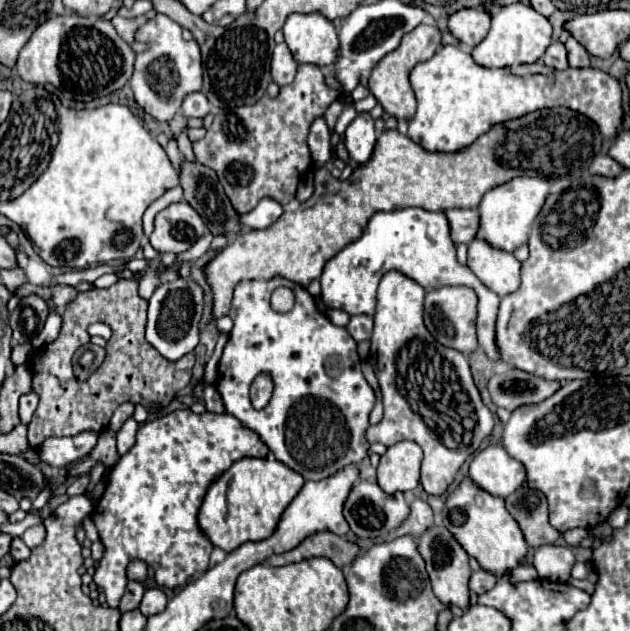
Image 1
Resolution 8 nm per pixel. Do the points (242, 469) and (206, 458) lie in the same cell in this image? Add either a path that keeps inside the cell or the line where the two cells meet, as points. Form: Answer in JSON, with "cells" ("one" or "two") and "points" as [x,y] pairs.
{"cells":"two","points":[[211,543],[199,528],[197,520],[209,486],[237,460],[242,460],[246,457],[266,458],[270,455]]}

